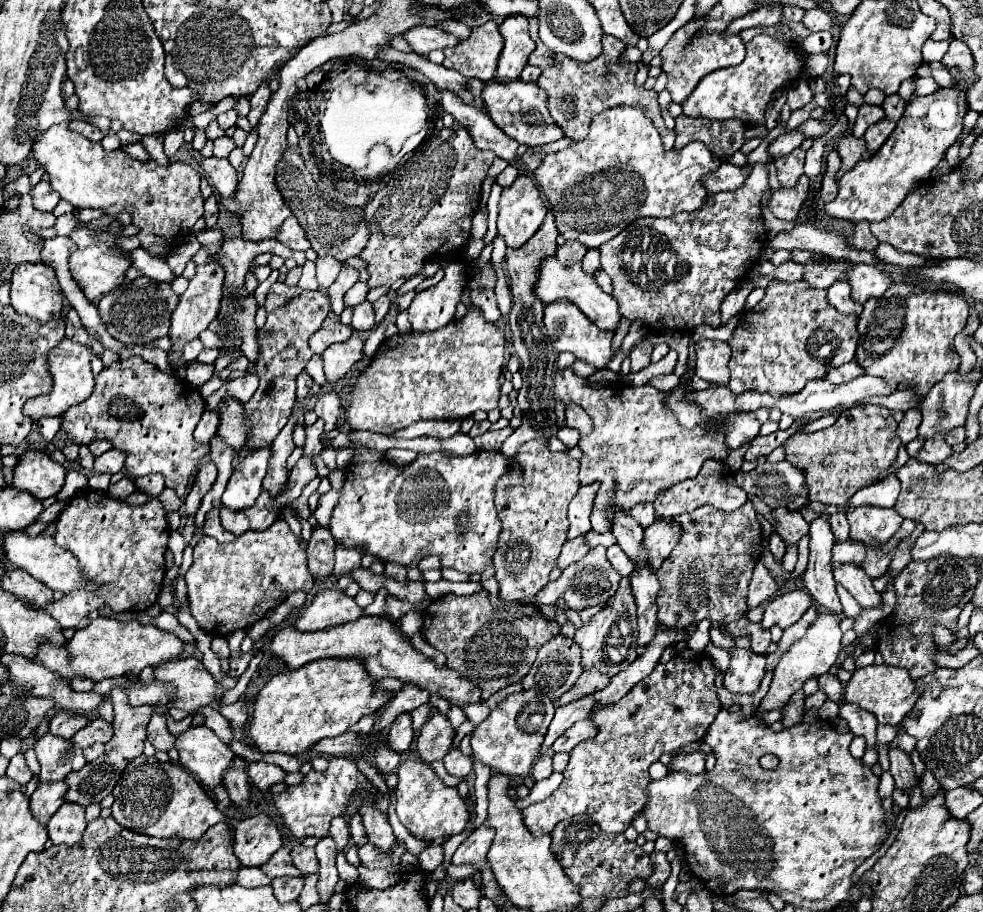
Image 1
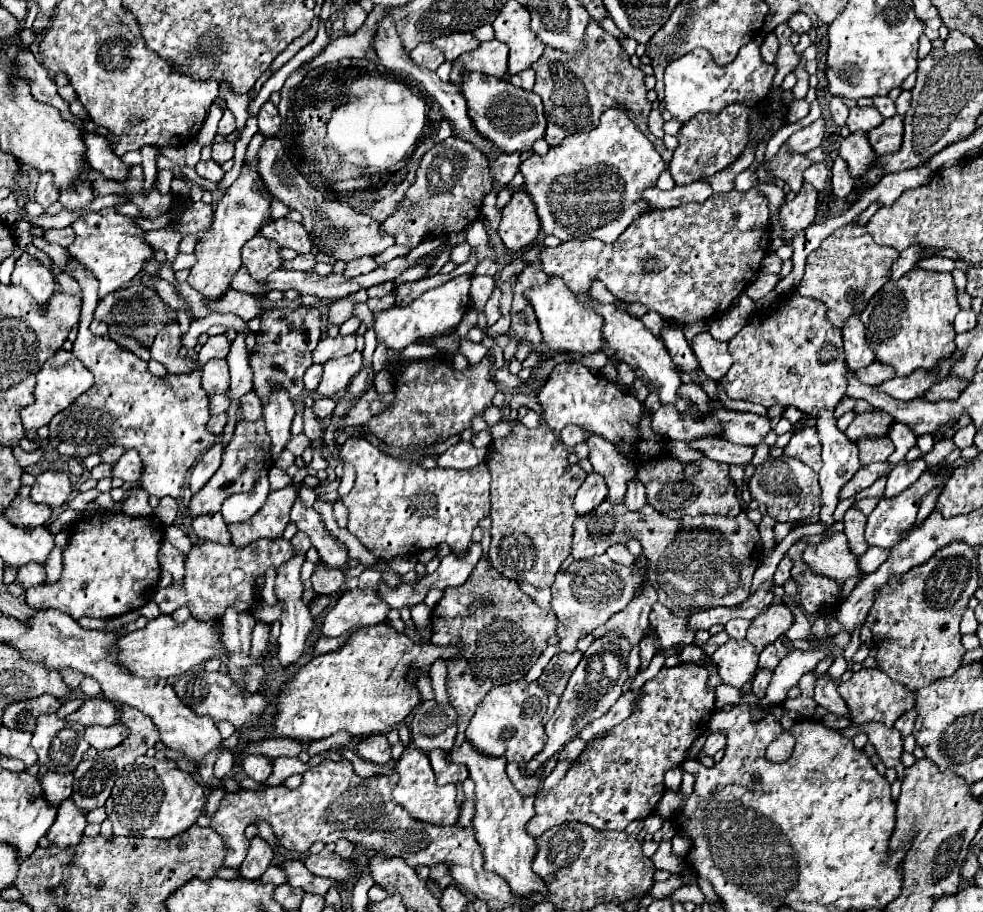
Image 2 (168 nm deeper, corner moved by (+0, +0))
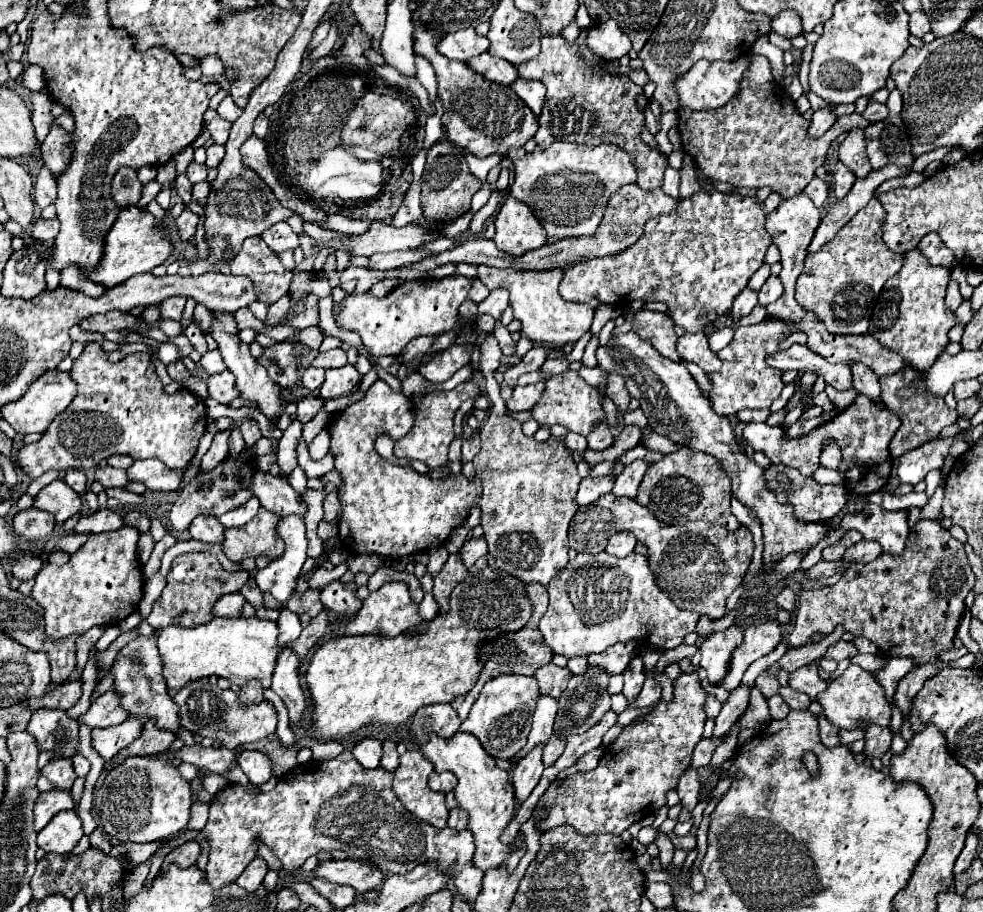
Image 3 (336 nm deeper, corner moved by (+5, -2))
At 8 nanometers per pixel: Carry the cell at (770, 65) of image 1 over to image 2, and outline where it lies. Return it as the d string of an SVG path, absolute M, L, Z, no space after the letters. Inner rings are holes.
M755 37L749 45L741 47L741 53L729 65L715 65L710 52L705 48L695 48L683 57L673 60L665 69L665 109L679 119L681 123L689 121L701 111L719 113L727 105L739 101L749 107L755 107L763 101L773 85L773 77L777 73L775 65L769 65L761 59L759 47L763 39Z

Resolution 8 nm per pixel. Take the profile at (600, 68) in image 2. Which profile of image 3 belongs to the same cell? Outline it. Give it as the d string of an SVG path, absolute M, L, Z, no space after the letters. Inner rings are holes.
M582 29L582 33L578 35L576 41L566 41L564 37L556 35L556 37L542 37L542 51L536 59L522 63L518 67L520 77L526 79L536 79L542 81L546 85L546 101L542 107L542 115L540 115L540 127L536 131L536 143L540 147L548 147L554 141L572 141L572 143L588 143L588 145L596 145L602 141L608 143L616 143L620 147L624 147L630 155L632 161L636 163L638 169L638 183L644 189L660 189L662 181L664 181L664 171L666 171L666 159L660 151L654 151L652 147L648 147L646 143L642 143L640 133L644 129L644 113L636 103L636 97L642 95L642 87L638 87L636 83L632 83L626 75L614 75L608 69L608 61L594 55L588 45L586 45L586 37L588 37L588 29Z

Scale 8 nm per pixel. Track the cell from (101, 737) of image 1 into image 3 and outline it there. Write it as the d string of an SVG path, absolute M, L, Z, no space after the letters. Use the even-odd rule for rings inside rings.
M128 717L122 725L92 729L92 747L98 751L102 759L112 759L122 747L130 745L142 731L142 719Z

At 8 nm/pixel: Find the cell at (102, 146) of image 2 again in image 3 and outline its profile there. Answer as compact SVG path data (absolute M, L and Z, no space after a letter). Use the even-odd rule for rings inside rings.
M120 167L112 179L112 197L118 207L132 207L142 195L142 183L136 177L136 171Z

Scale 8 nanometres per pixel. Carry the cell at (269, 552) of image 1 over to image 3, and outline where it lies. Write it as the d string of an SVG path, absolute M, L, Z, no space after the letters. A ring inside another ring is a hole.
M186 553L186 555L178 555L172 563L172 569L168 573L168 583L162 591L162 595L154 601L152 613L148 615L148 623L154 629L162 629L168 627L170 623L176 621L176 615L180 615L182 611L186 613L180 619L180 625L184 627L192 627L192 623L206 623L208 619L212 619L212 611L214 611L214 603L228 593L238 593L248 581L248 571L226 571L220 561L212 555L212 553Z

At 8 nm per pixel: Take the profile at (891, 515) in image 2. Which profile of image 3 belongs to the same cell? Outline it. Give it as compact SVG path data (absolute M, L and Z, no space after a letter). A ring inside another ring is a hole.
M862 539L860 543L852 545L852 547L846 551L844 559L856 561L856 563L858 563L858 561L860 561L860 563L868 563L868 561L876 559L880 553L882 553L882 547L880 547L876 541L872 541L872 539Z

